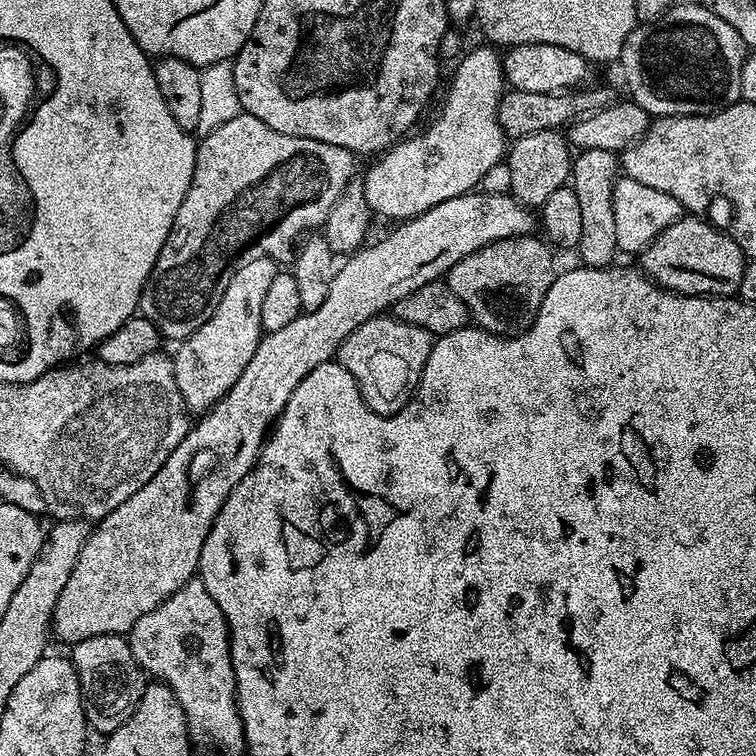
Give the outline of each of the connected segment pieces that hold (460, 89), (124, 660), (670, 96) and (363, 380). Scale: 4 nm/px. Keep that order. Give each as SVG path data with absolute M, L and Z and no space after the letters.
M483 46L484 48L476 48L473 52L468 52L460 60L460 65L456 68L456 73L452 76L452 81L448 84L448 93L444 96L444 105L440 108L440 113L436 116L436 121L429 126L428 130L420 137L415 136L403 139L392 146L384 155L379 157L380 160L376 166L369 170L364 176L364 193L367 198L369 207L373 213L379 214L380 212L384 216L389 216L392 222L403 222L405 220L411 220L414 216L421 216L426 210L430 210L434 206L438 206L438 202L446 202L450 198L458 198L462 194L473 191L477 187L476 184L496 163L503 161L506 156L506 137L502 130L500 123L496 118L496 112L500 109L500 100L506 91L506 79L504 77L504 61L501 53L497 51L495 47Z
M123 635L86 638L82 642L71 645L70 659L80 679L80 693L84 699L84 718L88 722L89 729L93 733L101 732L101 734L118 730L118 726L125 724L130 714L134 714L146 687L146 673L134 658L127 639Z
M678 2L669 12L662 14L656 20L651 20L648 23L637 23L636 29L629 34L622 46L618 67L624 71L624 80L628 83L627 95L635 104L642 106L642 110L646 110L649 117L712 116L716 112L721 112L723 108L729 108L731 104L737 103L741 99L740 87L742 86L742 70L745 57L746 49L742 38L738 34L738 30L734 30L734 26L730 26L730 22L722 22L722 18L718 18L718 14L714 14L706 6L702 6L698 2L692 2L692 4Z
M381 314L367 320L354 330L354 334L345 338L338 353L338 363L350 370L366 406L370 406L372 412L393 416L405 408L416 393L433 343L432 333L422 330L422 326L402 322L391 314Z

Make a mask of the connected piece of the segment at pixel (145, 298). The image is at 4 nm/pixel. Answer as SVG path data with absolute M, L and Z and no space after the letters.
M241 111L239 116L230 118L230 122L226 122L225 125L218 126L218 130L214 130L209 136L203 137L197 143L190 190L186 194L182 206L178 206L174 226L158 254L150 279L144 284L144 289L140 295L139 315L144 316L150 322L154 322L154 326L165 341L179 342L185 340L190 334L194 334L194 330L198 330L198 326L202 326L212 317L218 302L222 302L222 298L226 294L226 286L230 286L230 278L234 278L234 274L238 274L238 270L242 270L242 266L246 266L246 262L254 262L258 258L270 258L277 262L293 259L294 245L297 241L305 234L319 229L327 220L329 210L344 195L349 187L348 179L351 178L352 171L356 168L356 160L357 157L342 146L330 146L326 142L318 142L314 138L298 138L290 134L278 134L278 130L270 130L270 126L266 126L266 122L254 118L245 111Z

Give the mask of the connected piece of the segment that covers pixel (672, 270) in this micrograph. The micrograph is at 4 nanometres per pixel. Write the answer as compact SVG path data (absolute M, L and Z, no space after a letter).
M696 214L675 220L645 248L638 264L648 279L681 296L731 296L740 290L746 257L727 231L719 232Z

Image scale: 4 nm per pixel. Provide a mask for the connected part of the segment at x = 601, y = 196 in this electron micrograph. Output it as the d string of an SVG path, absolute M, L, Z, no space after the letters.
M586 148L575 153L572 162L570 187L582 210L582 238L575 251L580 252L579 263L589 268L606 268L618 256L618 225L614 223L614 186L618 179L618 156L610 150Z

